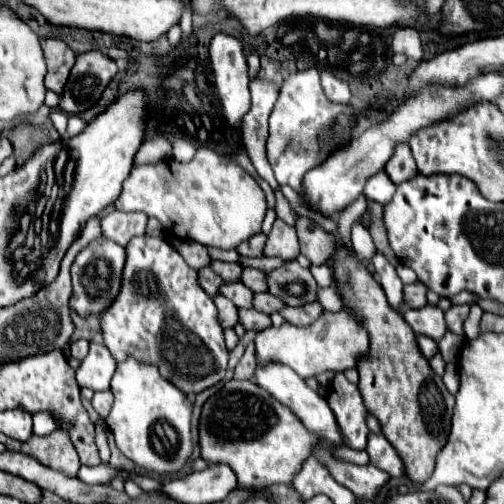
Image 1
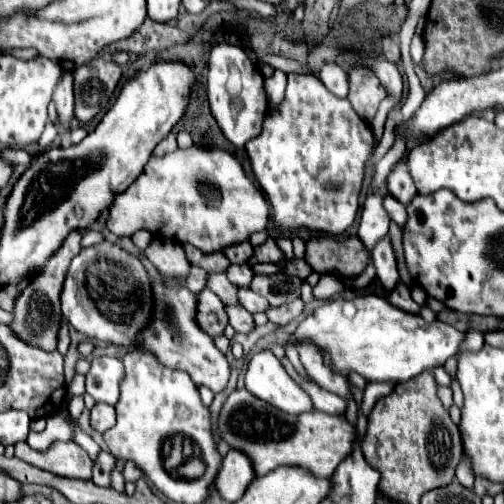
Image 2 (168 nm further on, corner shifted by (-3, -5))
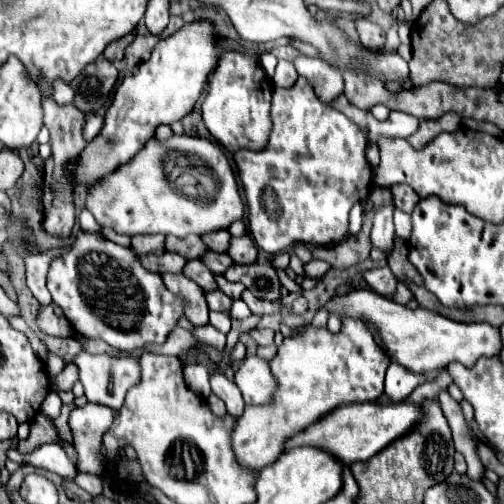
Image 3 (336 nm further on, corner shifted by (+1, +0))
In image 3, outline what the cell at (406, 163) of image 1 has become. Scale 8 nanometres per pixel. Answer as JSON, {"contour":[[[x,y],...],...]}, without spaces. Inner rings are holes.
{"contour":[[[392,185],[390,191],[394,197],[394,205],[404,213],[412,213],[416,203],[420,201],[420,197],[416,195],[416,191],[410,185]]]}

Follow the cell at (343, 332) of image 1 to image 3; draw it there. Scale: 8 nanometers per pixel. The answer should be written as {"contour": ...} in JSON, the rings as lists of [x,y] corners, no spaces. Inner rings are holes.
{"contour":[[[370,289],[352,291],[346,297],[332,299],[326,309],[330,313],[336,313],[342,317],[356,317],[356,319],[370,319],[388,349],[390,359],[400,363],[402,367],[414,371],[414,373],[426,373],[448,367],[452,361],[458,361],[462,365],[474,365],[480,357],[494,357],[502,351],[500,341],[500,329],[482,321],[482,323],[458,323],[452,321],[436,311],[428,309],[408,309],[406,305],[398,305],[386,297],[380,297],[378,293],[372,293]]]}

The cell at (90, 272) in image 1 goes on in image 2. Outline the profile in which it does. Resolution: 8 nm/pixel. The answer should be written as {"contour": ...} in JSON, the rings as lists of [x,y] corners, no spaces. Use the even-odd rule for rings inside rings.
{"contour":[[[112,242],[94,244],[84,248],[72,260],[60,302],[66,322],[70,322],[80,334],[134,350],[132,336],[136,336],[148,324],[152,314],[150,278],[134,254],[114,246]]]}

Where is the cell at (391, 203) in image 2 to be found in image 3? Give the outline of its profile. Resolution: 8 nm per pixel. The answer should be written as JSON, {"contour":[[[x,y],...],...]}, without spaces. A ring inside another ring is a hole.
{"contour":[[[396,209],[394,213],[394,225],[396,225],[396,235],[404,241],[410,239],[410,233],[412,233],[412,221],[410,221],[410,215],[406,213],[400,213],[400,209]]]}

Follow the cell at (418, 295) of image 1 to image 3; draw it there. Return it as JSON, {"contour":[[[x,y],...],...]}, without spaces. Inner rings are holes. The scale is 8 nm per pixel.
{"contour":[[[378,267],[378,269],[370,269],[362,273],[364,281],[368,283],[368,287],[384,297],[392,295],[396,291],[396,283],[398,279],[394,277],[394,273],[390,271],[390,267]]]}

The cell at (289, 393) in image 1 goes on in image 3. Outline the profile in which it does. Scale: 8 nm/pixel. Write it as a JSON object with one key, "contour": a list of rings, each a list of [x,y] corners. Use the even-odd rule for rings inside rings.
{"contour":[[[256,355],[246,357],[238,371],[234,373],[234,383],[242,391],[246,405],[262,405],[272,397],[272,389],[276,381],[272,381],[272,373],[268,369],[268,361]]]}

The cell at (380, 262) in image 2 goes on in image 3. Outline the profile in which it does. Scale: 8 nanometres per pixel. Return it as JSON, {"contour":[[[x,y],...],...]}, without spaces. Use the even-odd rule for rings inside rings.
{"contour":[[[384,205],[374,215],[374,227],[372,227],[372,245],[392,251],[394,247],[394,205]]]}

